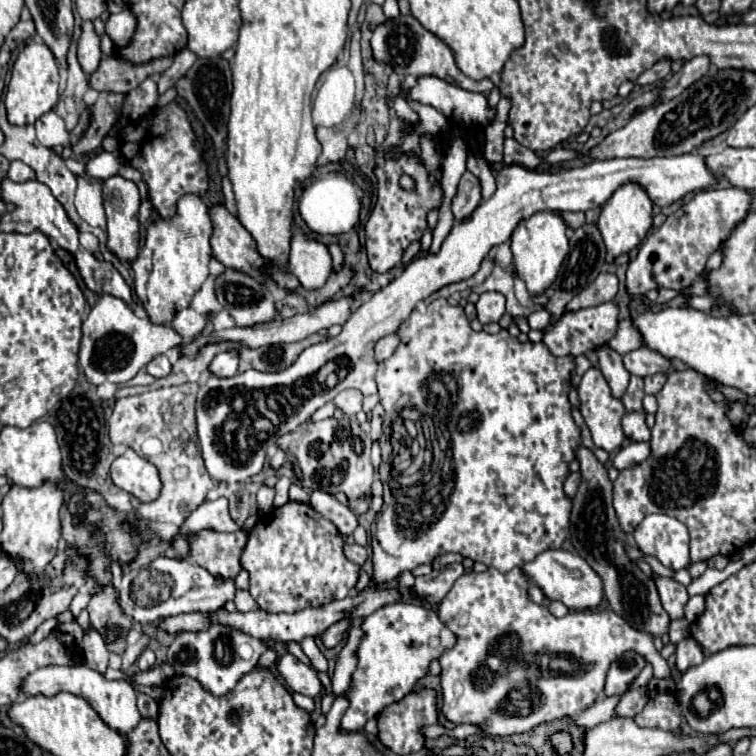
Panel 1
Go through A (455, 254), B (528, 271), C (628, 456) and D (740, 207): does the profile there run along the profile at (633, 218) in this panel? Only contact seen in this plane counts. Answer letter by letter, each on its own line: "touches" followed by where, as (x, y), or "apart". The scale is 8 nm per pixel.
A: touches (629, 182)
B: apart
C: apart
D: touches (642, 241)

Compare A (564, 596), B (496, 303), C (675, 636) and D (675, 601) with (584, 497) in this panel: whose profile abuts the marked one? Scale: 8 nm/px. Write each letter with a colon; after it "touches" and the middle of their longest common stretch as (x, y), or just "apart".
A: touches (593, 569)
B: apart
C: touches (668, 628)
D: touches (660, 600)

